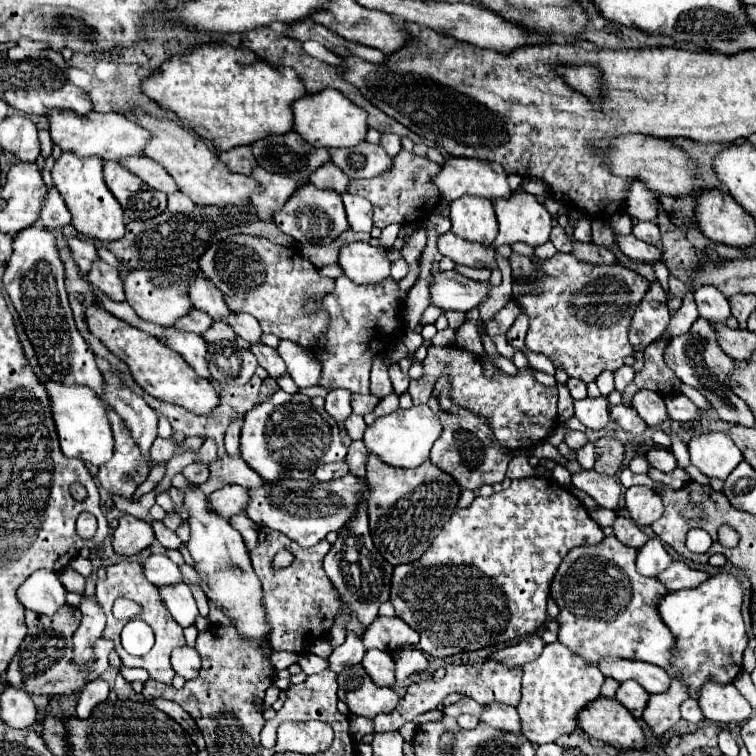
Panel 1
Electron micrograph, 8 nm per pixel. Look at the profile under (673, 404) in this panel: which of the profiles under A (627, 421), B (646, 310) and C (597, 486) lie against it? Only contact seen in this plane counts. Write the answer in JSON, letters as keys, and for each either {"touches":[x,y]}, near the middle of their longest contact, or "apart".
{"A":"apart","B":"apart","C":"apart"}

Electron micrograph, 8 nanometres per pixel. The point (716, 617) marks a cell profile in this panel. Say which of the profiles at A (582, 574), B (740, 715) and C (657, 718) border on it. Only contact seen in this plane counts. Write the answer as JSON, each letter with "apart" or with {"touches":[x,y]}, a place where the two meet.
{"A":{"touches":[667,627]},"B":{"touches":[712,680]},"C":{"touches":[683,685]}}

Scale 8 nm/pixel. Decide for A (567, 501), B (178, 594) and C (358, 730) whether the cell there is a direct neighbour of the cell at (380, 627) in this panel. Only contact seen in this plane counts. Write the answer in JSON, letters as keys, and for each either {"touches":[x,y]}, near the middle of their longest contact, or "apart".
{"A":{"touches":[411,627]},"B":"apart","C":"apart"}

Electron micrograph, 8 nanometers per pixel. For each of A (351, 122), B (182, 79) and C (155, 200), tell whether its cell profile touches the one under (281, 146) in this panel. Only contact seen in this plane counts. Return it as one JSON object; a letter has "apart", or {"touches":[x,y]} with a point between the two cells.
{"A":{"touches":[308,142]},"B":{"touches":[270,135]},"C":"apart"}

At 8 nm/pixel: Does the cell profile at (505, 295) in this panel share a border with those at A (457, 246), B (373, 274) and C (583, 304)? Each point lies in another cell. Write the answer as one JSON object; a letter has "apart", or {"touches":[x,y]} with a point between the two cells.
{"A":{"touches":[495,261]},"B":"apart","C":{"touches":[512,278]}}

